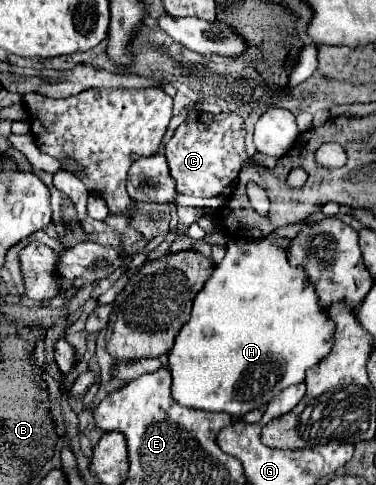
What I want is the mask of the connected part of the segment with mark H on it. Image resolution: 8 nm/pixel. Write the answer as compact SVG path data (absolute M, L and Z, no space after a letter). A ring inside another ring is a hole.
M268 238L260 240L230 240L226 256L216 264L212 278L196 296L192 316L188 324L176 336L168 362L172 372L172 398L188 408L226 412L234 418L242 418L252 408L266 404L284 388L304 382L308 368L324 360L334 346L334 322L328 312L320 308L316 300L316 288L310 284L302 268L294 268L288 262L286 250L276 246Z

